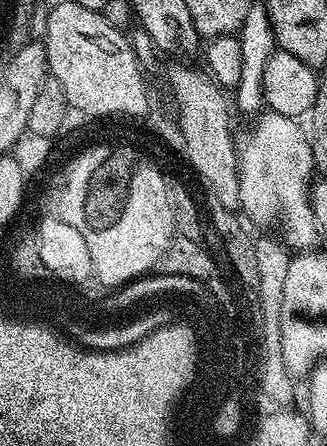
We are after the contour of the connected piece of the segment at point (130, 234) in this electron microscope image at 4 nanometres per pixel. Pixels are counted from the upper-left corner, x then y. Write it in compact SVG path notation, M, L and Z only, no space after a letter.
M161 171L138 172L138 177L134 179L134 196L130 196L130 208L126 208L126 216L122 216L122 221L114 224L110 232L97 232L84 237L88 254L91 255L93 275L100 283L123 286L145 277L174 239L176 233L168 180L164 176Z

